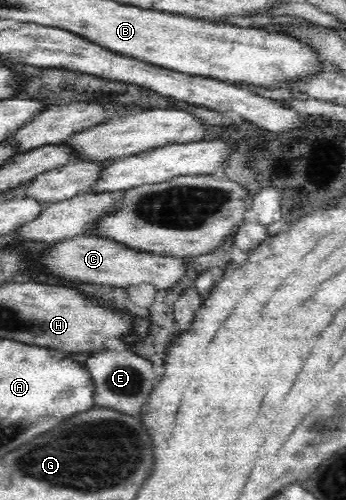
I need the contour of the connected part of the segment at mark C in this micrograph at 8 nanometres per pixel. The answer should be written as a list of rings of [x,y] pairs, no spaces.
[[[81,235],[63,239],[47,252],[43,252],[39,260],[39,268],[47,276],[79,280],[87,284],[111,284],[111,286],[137,286],[149,283],[156,290],[168,289],[178,284],[186,271],[186,258],[173,258],[140,252],[128,246],[118,244],[111,238]]]

